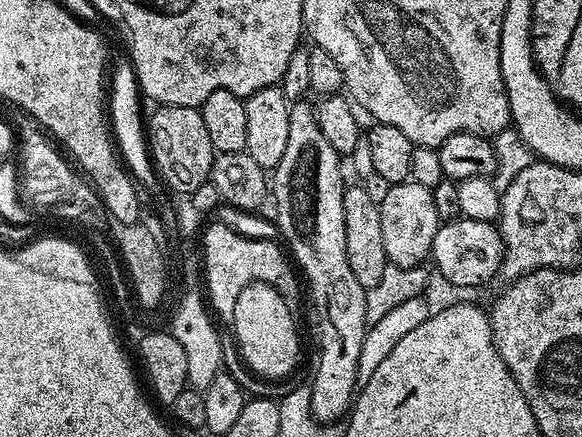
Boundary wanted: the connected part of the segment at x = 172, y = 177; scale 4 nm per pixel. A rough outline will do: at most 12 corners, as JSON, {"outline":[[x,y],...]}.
{"outline":[[196,107],[156,108],[148,149],[160,181],[192,196],[214,150]]}

